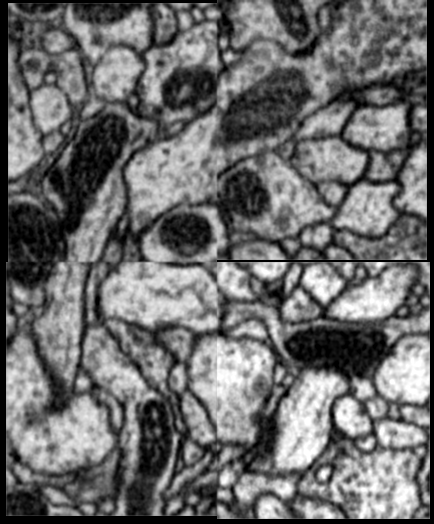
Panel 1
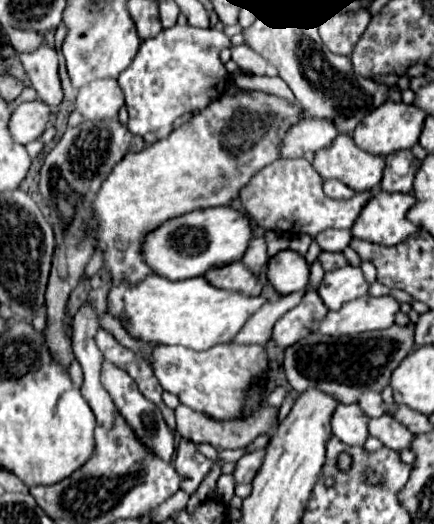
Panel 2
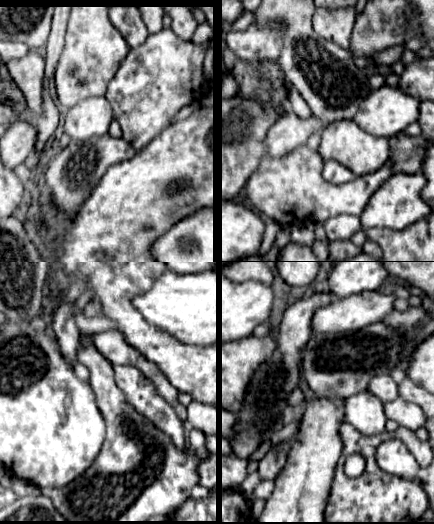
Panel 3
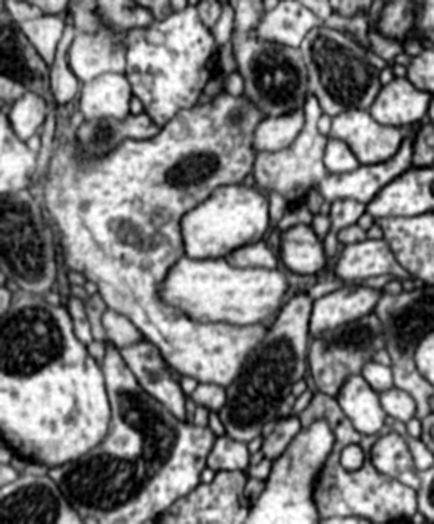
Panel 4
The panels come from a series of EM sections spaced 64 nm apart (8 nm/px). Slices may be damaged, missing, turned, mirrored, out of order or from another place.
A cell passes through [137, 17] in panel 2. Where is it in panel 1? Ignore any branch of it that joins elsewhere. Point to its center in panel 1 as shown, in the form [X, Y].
[165, 24]

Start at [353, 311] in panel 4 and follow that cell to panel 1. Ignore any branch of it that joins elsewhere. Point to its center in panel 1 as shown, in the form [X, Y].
[377, 299]

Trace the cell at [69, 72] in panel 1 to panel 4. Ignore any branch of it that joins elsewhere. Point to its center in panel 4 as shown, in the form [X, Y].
[45, 32]

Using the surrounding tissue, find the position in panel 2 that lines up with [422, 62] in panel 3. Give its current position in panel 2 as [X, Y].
[432, 78]

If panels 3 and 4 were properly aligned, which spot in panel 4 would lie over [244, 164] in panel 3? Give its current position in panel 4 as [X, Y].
[249, 151]

